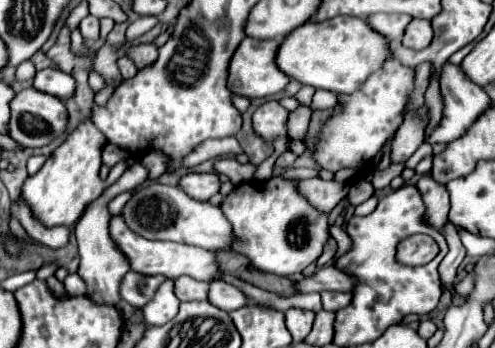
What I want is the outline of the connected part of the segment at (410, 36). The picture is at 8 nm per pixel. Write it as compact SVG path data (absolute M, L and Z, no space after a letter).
M413 19L403 35L403 45L415 51L421 51L423 47L427 47L433 39L433 27L427 19Z

